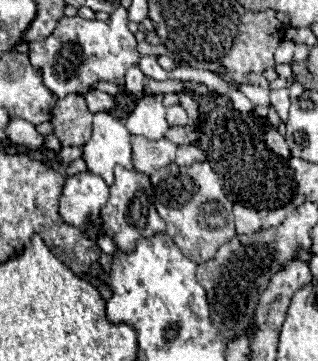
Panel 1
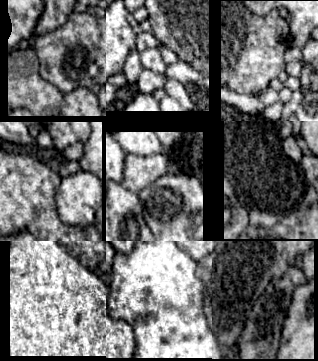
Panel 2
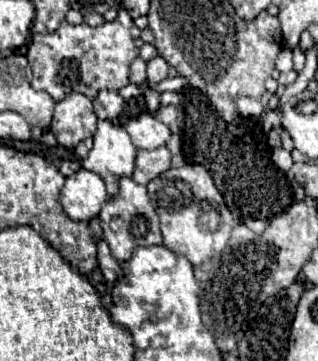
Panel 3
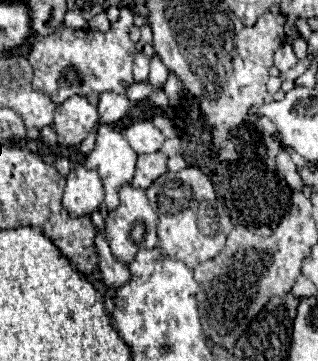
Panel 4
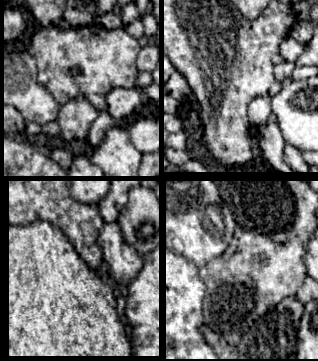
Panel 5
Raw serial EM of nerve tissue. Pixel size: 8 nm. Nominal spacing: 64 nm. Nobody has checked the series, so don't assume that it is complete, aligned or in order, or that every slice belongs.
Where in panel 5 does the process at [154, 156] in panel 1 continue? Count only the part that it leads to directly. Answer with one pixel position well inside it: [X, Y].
[153, 166]

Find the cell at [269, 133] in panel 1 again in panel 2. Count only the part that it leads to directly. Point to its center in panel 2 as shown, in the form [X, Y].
[291, 146]

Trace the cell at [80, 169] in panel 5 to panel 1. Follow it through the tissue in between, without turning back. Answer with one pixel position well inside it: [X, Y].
[83, 197]

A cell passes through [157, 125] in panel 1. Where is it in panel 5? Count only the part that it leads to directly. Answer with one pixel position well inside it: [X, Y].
[147, 138]

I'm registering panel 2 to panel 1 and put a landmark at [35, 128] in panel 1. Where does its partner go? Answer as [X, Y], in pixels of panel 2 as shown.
[31, 129]

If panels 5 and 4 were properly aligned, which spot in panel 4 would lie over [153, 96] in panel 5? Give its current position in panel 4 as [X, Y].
[150, 101]

